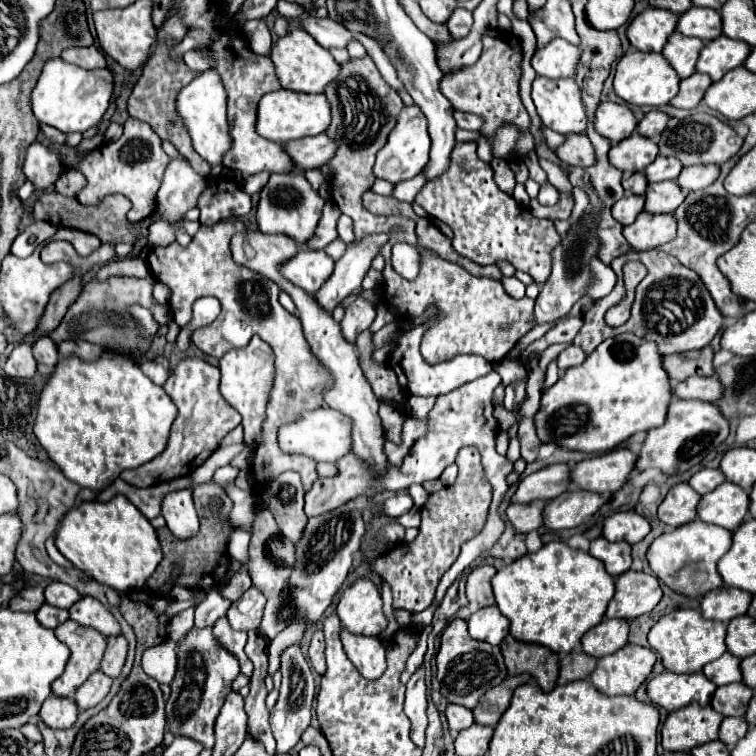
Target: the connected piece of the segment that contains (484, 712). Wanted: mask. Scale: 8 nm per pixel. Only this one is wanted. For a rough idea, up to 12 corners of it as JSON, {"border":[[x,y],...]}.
{"border":[[518,674],[488,690],[472,710],[476,724],[496,726],[520,684],[532,676]]}

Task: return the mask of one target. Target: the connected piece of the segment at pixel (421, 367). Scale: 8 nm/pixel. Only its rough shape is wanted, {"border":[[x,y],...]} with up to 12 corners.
{"border":[[406,330],[388,360],[404,390],[440,396],[488,372],[476,354],[428,364],[420,340]]}

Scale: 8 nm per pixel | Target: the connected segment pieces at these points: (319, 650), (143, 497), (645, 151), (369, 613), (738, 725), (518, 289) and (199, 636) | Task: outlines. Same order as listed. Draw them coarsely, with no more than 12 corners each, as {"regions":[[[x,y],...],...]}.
{"regions":[[[316,630],[310,642],[310,664],[326,672],[324,634]],[[118,478],[96,496],[124,494],[148,520],[160,514],[162,496],[186,488],[188,478],[134,488]],[[638,132],[612,146],[610,164],[626,174],[642,172],[658,146]],[[368,578],[342,592],[336,612],[350,634],[380,638],[388,626]],[[724,718],[720,740],[732,748],[748,732],[744,718]],[[502,278],[510,296],[524,298],[526,286],[520,280]],[[196,628],[176,646],[168,728],[206,748],[240,664]]]}

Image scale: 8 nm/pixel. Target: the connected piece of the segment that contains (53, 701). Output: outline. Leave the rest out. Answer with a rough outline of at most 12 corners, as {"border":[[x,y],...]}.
{"border":[[54,696],[44,700],[40,720],[64,730],[78,718],[76,702]]}

